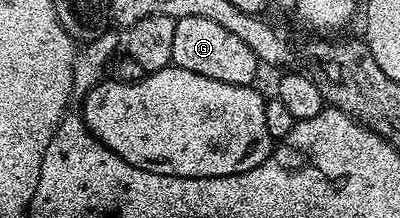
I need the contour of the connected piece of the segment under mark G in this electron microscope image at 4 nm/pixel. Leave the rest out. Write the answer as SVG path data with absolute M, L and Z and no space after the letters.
M179 17L175 20L176 36L172 38L172 62L184 71L196 71L196 75L208 75L208 79L220 79L220 83L254 85L260 63L232 31L224 31L220 23L199 17Z

